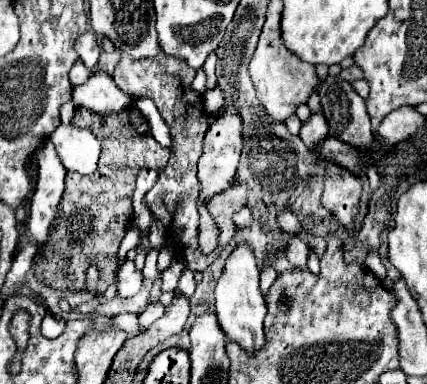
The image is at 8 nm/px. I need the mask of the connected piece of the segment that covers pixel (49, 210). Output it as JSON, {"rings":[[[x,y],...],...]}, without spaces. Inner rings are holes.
{"rings":[[[44,142],[36,152],[36,158],[38,158],[38,182],[30,198],[28,230],[36,240],[36,244],[44,246],[50,238],[52,222],[56,218],[58,204],[64,194],[66,170],[52,142]]]}

